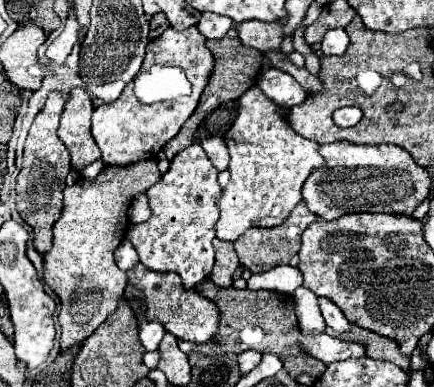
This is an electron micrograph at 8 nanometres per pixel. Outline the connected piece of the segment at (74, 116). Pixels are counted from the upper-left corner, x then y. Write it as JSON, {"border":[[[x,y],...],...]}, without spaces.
{"border":[[[73,89],[61,113],[59,137],[69,149],[71,167],[75,171],[81,171],[89,163],[101,159],[101,151],[97,151],[95,139],[89,129],[91,113],[93,113],[91,95],[85,89]]]}

